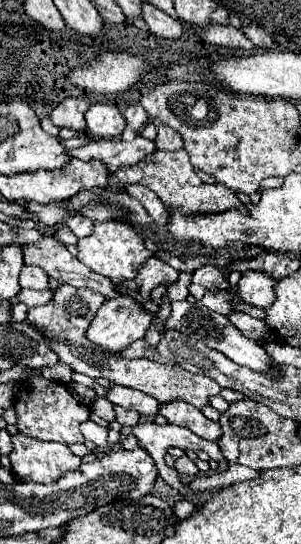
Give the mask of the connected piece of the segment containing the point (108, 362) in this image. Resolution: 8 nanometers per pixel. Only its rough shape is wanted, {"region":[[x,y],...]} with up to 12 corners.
{"region":[[62,284],[30,308],[60,362],[154,396],[210,404],[220,386],[84,338],[104,296]]}

